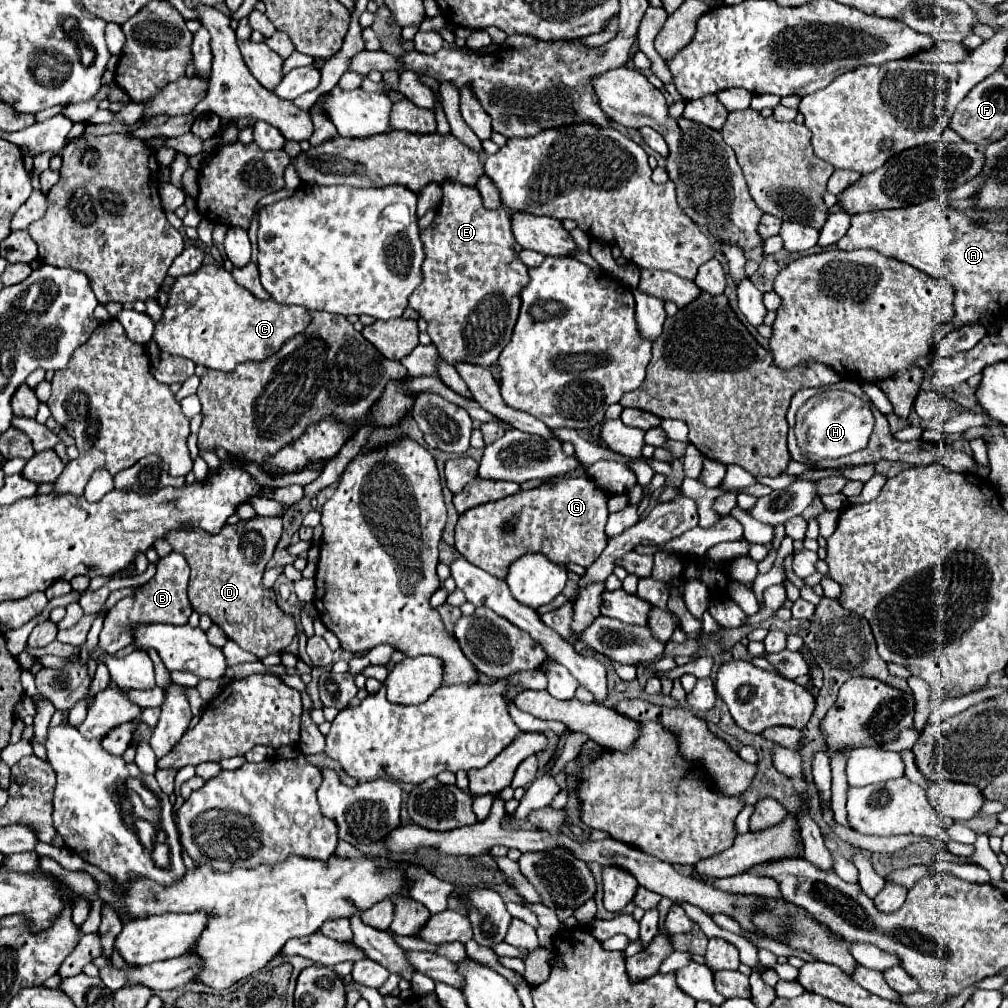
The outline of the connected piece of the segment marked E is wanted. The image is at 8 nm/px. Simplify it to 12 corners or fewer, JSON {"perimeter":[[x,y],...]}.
{"perimeter":[[444,181],[410,307],[448,365],[490,367],[528,269],[504,207]]}

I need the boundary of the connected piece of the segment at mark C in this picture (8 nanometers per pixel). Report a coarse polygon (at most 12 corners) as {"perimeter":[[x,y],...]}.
{"perimeter":[[202,265],[168,291],[162,353],[232,371],[310,323]]}

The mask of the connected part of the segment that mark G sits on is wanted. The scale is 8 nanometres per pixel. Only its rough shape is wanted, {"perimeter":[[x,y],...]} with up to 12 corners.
{"perimeter":[[586,475],[462,513],[456,549],[500,579],[526,553],[588,567],[608,493]]}

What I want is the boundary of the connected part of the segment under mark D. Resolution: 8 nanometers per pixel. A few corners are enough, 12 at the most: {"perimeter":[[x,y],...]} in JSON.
{"perimeter":[[282,517],[172,533],[188,599],[244,651],[284,651],[294,619],[262,585]]}

